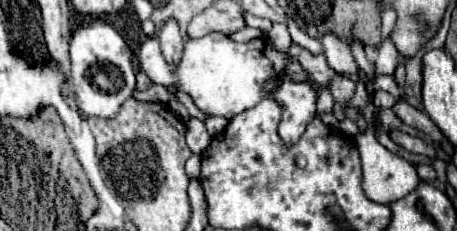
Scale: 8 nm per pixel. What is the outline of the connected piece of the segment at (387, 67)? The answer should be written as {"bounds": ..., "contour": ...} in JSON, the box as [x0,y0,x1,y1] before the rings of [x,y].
{"bounds":[376,39,400,75],"contour":[[[384,39],[378,45],[378,59],[376,59],[376,71],[378,73],[386,73],[386,75],[394,75],[394,69],[398,65],[400,53],[396,49],[396,45],[390,39]]]}

